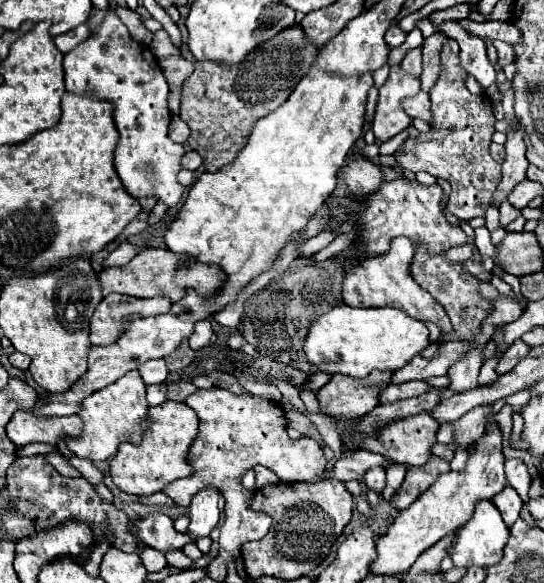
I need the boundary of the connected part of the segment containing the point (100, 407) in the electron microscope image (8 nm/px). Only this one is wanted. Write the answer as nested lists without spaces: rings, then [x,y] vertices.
[[[131,370],[125,376],[121,376],[117,382],[105,386],[103,390],[97,390],[95,394],[83,400],[83,408],[79,416],[83,418],[85,428],[79,438],[67,438],[67,448],[77,458],[103,462],[117,452],[121,442],[131,442],[131,444],[141,442],[143,430],[151,424],[147,410],[149,404],[145,400],[145,382],[137,370]]]

